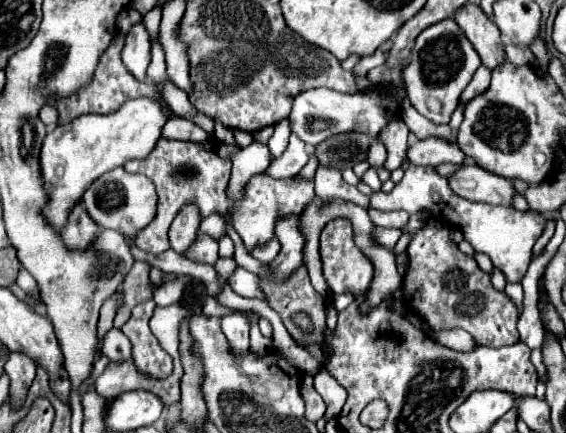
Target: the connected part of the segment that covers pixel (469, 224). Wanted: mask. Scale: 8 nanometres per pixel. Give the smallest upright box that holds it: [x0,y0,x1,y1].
[370,164,546,282]

